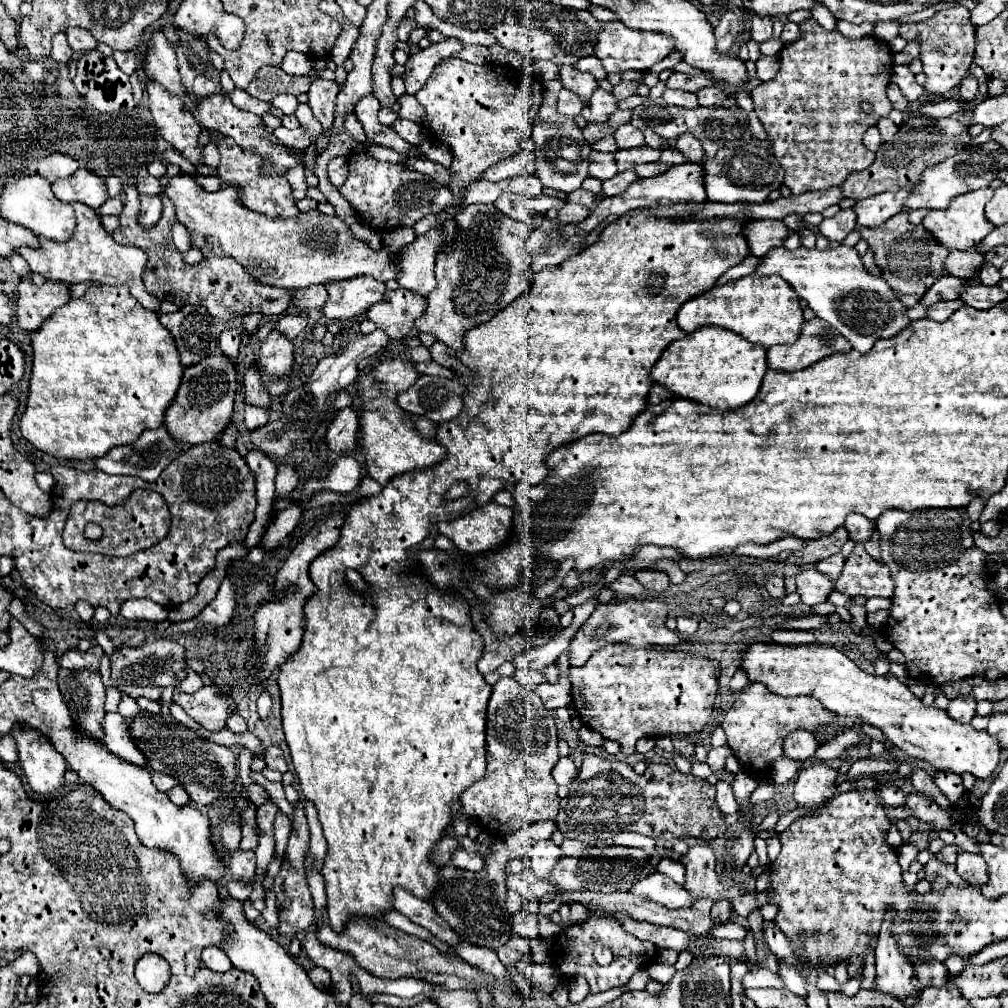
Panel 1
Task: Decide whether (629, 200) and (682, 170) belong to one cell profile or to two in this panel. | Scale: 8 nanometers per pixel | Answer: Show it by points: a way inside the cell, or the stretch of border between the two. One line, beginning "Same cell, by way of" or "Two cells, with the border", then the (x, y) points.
Same cell, by way of (643, 203)

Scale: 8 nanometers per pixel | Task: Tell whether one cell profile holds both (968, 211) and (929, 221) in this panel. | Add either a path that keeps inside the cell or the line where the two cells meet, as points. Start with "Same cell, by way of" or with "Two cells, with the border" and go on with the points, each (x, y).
Same cell, by way of (960, 225)

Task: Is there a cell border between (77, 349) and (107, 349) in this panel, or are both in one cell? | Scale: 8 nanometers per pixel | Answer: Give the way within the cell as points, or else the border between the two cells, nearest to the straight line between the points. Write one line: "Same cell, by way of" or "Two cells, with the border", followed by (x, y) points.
Same cell, by way of (92, 344)

